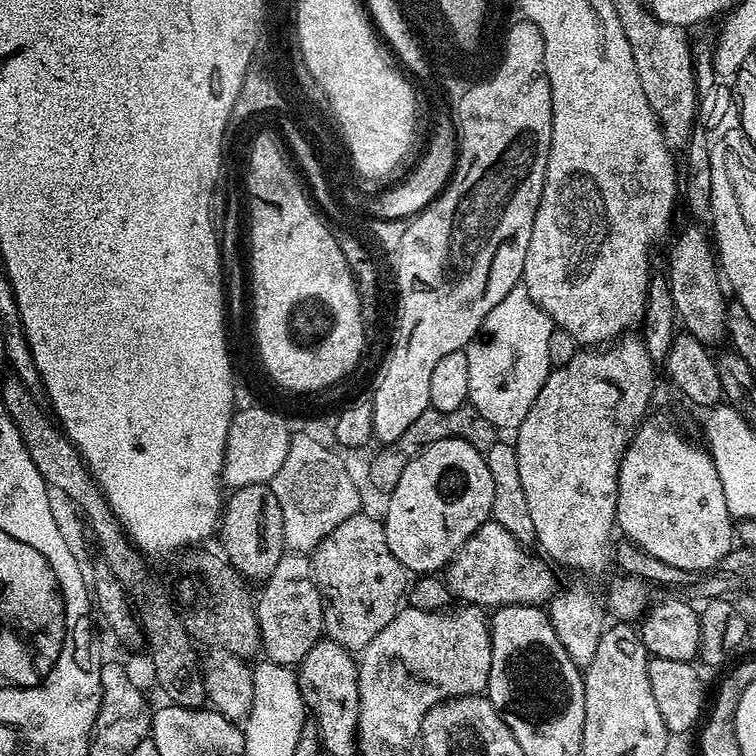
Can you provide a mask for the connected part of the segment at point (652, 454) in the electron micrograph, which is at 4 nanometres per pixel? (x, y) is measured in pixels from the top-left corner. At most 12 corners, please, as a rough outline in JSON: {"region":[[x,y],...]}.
{"region":[[641,420],[616,528],[678,570],[711,573],[734,521],[711,452]]}

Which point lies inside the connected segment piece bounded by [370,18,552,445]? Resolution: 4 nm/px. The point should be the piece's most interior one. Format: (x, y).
(462, 253)

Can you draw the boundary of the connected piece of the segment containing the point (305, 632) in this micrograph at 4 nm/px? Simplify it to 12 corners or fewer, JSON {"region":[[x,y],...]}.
{"region":[[286,554],[254,603],[263,655],[298,666],[324,632],[311,559]]}

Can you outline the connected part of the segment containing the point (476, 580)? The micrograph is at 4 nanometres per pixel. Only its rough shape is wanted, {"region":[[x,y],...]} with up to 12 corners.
{"region":[[489,518],[448,563],[457,601],[547,605],[553,565]]}

